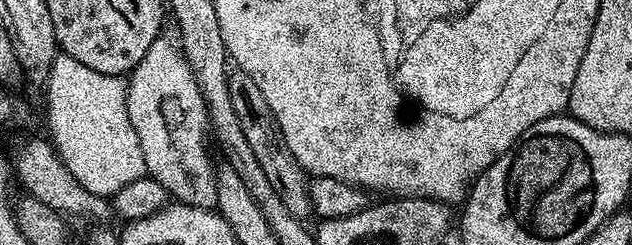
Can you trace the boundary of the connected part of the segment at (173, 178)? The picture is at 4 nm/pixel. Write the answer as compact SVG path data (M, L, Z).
M177 31L159 32L152 46L148 46L148 54L144 54L144 58L140 58L134 71L129 73L126 86L128 118L132 118L132 130L136 130L136 138L140 138L140 150L144 150L146 175L160 182L160 186L164 186L164 190L170 193L175 201L214 206L217 202L217 178L215 161L210 161L210 146L212 150L210 118L204 98L200 94L200 86L196 86L196 78L186 61L179 40Z

